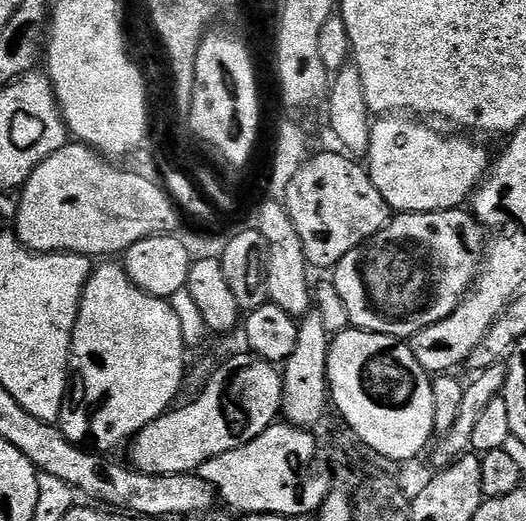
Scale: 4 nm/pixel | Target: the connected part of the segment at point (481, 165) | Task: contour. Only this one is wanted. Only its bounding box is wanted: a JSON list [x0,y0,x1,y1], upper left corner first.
[367,117,491,213]

